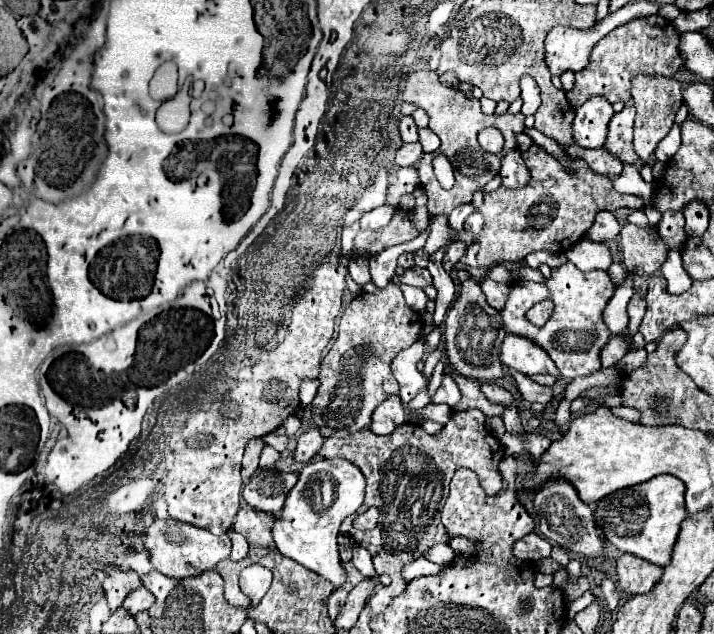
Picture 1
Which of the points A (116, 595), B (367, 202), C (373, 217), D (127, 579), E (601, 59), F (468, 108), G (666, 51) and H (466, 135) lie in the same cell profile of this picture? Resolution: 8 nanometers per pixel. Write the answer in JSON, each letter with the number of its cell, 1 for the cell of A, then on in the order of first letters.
{"A":1,"B":2,"C":3,"D":1,"E":4,"F":5,"G":4,"H":5}

